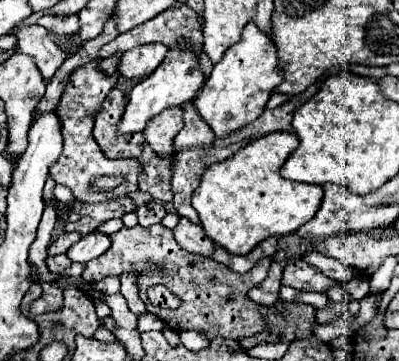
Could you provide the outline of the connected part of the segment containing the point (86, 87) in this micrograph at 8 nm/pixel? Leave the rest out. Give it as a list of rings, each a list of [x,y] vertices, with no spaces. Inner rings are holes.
[[[98,60],[94,62],[88,62],[80,68],[76,68],[72,74],[70,74],[70,80],[64,88],[64,94],[60,98],[60,106],[58,106],[58,116],[62,120],[62,136],[64,136],[64,150],[58,158],[58,162],[50,168],[50,176],[54,178],[56,184],[62,184],[66,188],[72,190],[74,198],[80,200],[80,202],[106,202],[106,200],[112,200],[116,196],[122,196],[122,194],[130,194],[138,188],[138,174],[140,174],[140,166],[138,162],[132,162],[132,160],[108,160],[94,136],[92,136],[92,126],[94,126],[94,114],[100,110],[102,106],[102,100],[106,98],[106,94],[116,86],[116,78],[118,78],[118,72],[112,74],[112,76],[106,76],[98,70]],[[102,176],[116,176],[116,178],[122,178],[122,182],[110,190],[110,192],[96,192],[92,188],[92,182],[96,178],[102,178]]]

